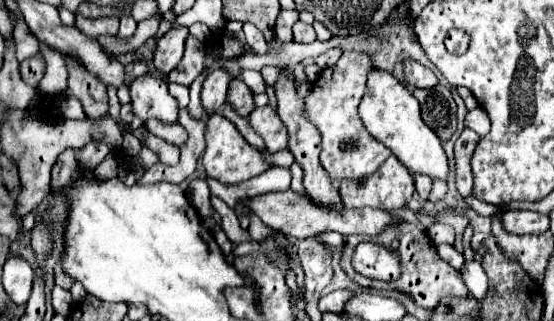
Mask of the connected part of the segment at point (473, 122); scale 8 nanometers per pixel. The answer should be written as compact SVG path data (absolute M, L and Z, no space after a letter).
M475 107L473 111L467 113L467 117L465 117L465 127L473 129L473 131L479 133L481 137L487 135L487 133L489 133L489 117L487 117L487 113L485 113L481 107Z

